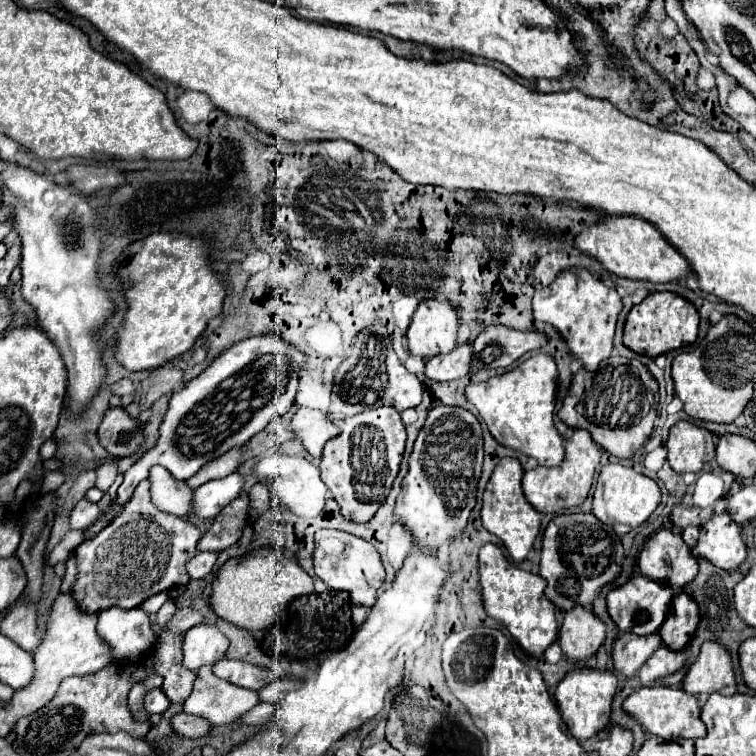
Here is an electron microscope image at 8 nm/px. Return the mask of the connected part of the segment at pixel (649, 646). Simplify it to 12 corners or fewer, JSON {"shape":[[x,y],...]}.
{"shape":[[622,633],[612,649],[614,669],[634,677],[662,645],[658,633]]}

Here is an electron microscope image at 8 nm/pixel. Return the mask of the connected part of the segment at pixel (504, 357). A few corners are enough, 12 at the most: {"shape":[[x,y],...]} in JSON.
{"shape":[[486,327],[472,365],[512,367],[550,343],[544,331]]}

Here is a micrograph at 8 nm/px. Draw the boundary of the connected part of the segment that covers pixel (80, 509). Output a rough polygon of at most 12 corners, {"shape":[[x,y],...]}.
{"shape":[[76,503],[70,513],[72,529],[86,529],[100,517],[96,503]]}

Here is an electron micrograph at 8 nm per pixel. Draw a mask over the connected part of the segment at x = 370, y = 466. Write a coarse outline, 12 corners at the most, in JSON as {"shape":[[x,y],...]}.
{"shape":[[380,405],[332,419],[320,463],[348,519],[370,521],[406,443]]}

